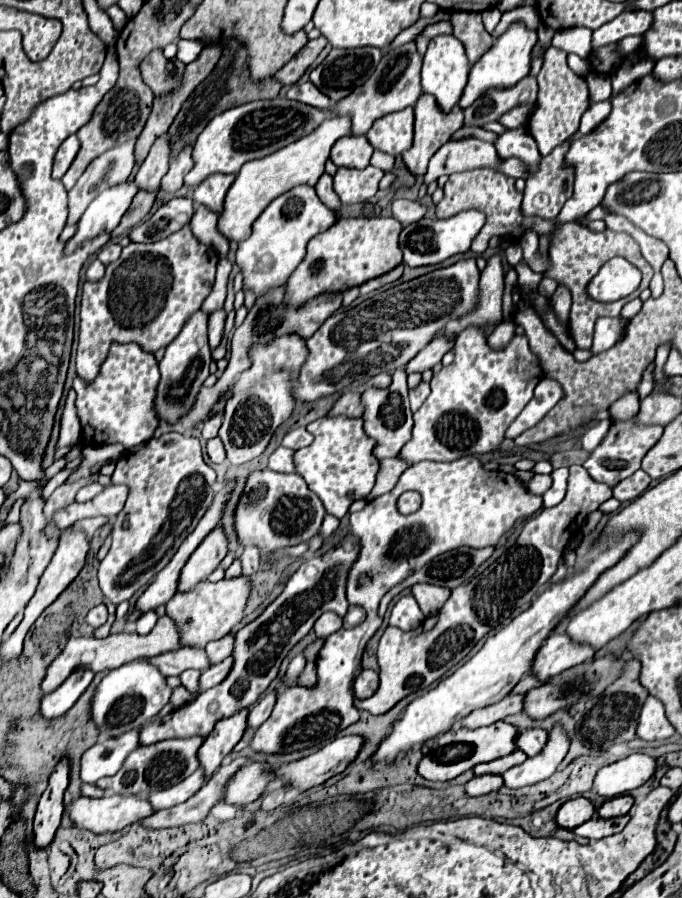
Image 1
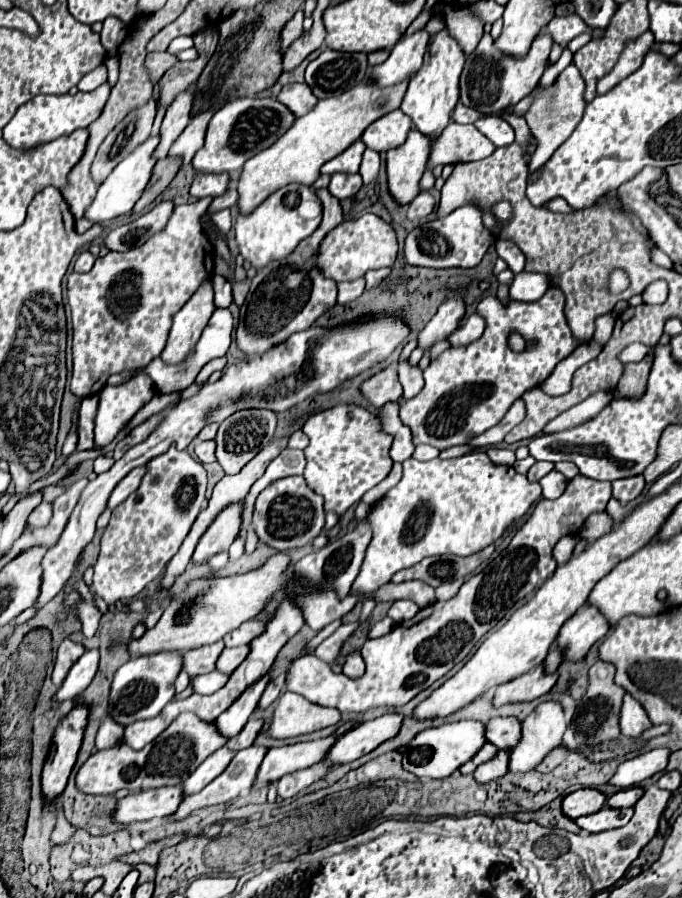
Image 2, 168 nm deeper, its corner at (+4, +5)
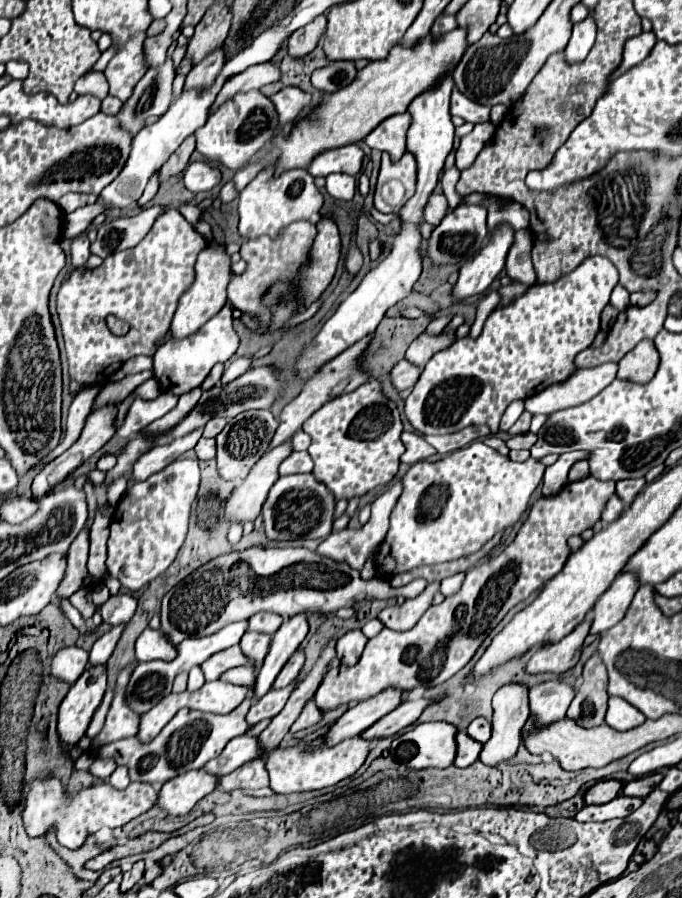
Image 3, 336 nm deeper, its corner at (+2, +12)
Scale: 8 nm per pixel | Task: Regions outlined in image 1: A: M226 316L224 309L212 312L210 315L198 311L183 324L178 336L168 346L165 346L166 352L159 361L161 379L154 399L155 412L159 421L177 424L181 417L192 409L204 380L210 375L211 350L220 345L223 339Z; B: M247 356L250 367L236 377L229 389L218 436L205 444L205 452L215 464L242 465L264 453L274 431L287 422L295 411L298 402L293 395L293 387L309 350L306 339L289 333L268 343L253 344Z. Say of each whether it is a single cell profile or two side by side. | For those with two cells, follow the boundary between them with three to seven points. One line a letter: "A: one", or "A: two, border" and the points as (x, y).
A: two, border (209, 315), (206, 322), (206, 337), (211, 349)
B: two, border (217, 436), (223, 444), (226, 461)

